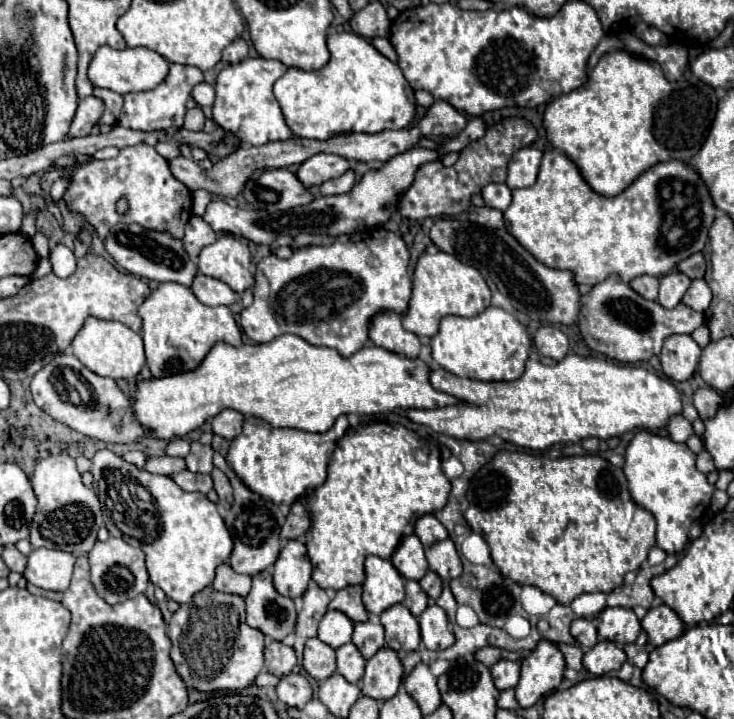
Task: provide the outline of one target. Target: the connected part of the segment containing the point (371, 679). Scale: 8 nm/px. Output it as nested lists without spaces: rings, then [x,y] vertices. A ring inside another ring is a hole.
[[[380,649],[368,663],[364,681],[364,695],[386,701],[396,695],[400,683],[404,679],[404,665],[394,649]]]

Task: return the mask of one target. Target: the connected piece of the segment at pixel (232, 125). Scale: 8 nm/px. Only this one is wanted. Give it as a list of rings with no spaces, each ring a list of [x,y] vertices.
[[[264,57],[244,59],[234,65],[226,65],[216,79],[216,101],[212,105],[212,119],[226,131],[232,131],[248,145],[266,145],[272,141],[286,141],[294,133],[286,127],[286,119],[278,101],[274,99],[272,85],[276,77],[282,77],[288,67],[282,61],[270,61]]]

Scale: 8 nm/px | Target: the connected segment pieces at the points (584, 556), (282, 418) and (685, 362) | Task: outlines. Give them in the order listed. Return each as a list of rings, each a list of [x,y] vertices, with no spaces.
[[[498,451],[494,455],[494,459],[490,463],[486,463],[472,477],[472,483],[470,483],[470,489],[468,489],[468,509],[464,511],[464,517],[466,517],[468,525],[472,527],[472,531],[486,539],[486,543],[490,545],[490,551],[492,551],[492,561],[504,577],[510,577],[520,585],[538,587],[544,593],[552,595],[562,605],[570,605],[582,593],[596,593],[596,591],[610,593],[616,585],[622,583],[622,579],[628,571],[638,569],[646,561],[648,551],[656,545],[656,537],[654,537],[656,535],[656,521],[654,521],[652,513],[632,501],[632,497],[626,489],[626,477],[624,477],[622,469],[612,465],[604,457],[598,457],[598,455],[574,455],[574,457],[550,459],[550,457],[528,455],[528,453],[522,453],[522,451],[512,451],[512,453],[510,451]]]
[[[280,335],[274,341],[260,345],[242,345],[238,349],[230,347],[228,343],[216,343],[194,371],[168,375],[162,379],[138,379],[128,395],[134,403],[136,423],[146,427],[146,433],[150,437],[164,441],[172,441],[192,433],[224,409],[234,409],[242,415],[266,419],[272,427],[294,427],[300,431],[322,433],[328,431],[340,415],[376,415],[382,411],[434,409],[456,403],[454,397],[440,393],[430,385],[428,373],[428,365],[420,359],[406,359],[398,353],[390,353],[374,345],[362,347],[352,357],[342,357],[336,349],[314,347],[298,335]]]
[[[670,335],[666,337],[660,355],[662,371],[674,381],[688,381],[698,367],[700,355],[702,349],[690,335]]]

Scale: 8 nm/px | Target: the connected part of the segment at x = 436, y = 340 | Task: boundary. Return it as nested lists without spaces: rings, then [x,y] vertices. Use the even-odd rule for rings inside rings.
[[[488,307],[486,311],[470,319],[456,315],[444,317],[440,323],[440,331],[430,339],[430,347],[432,347],[432,359],[452,375],[478,379],[478,381],[514,381],[524,373],[524,363],[530,355],[532,341],[526,333],[526,327],[512,313],[500,307]]]

